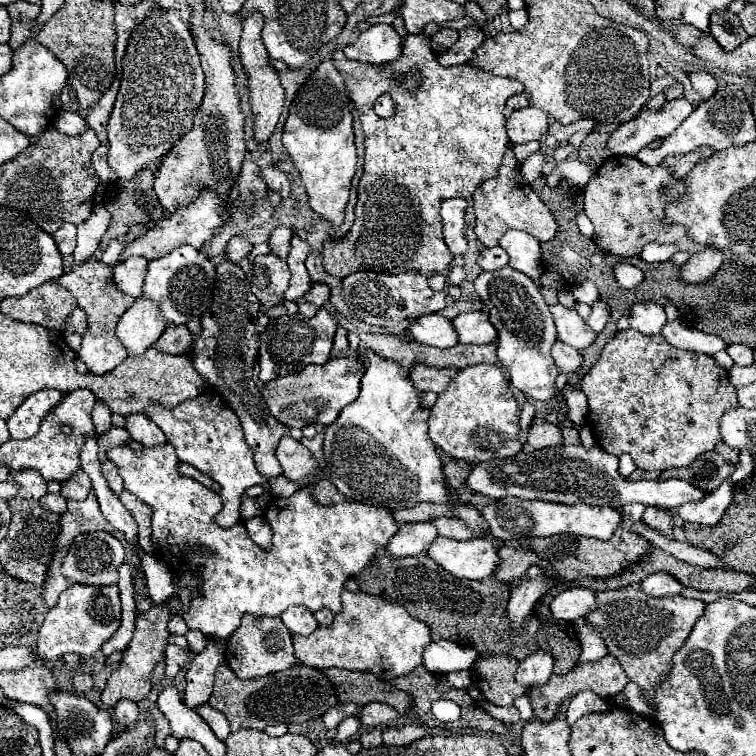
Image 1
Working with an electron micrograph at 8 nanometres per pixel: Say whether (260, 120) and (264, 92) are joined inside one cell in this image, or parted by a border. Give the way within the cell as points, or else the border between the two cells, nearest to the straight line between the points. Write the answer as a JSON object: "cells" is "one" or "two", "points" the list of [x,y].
{"cells":"one","points":[[262,118]]}

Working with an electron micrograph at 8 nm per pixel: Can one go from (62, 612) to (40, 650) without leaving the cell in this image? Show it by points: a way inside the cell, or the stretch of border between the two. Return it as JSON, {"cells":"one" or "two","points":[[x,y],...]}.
{"cells":"one","points":[[44,648]]}

